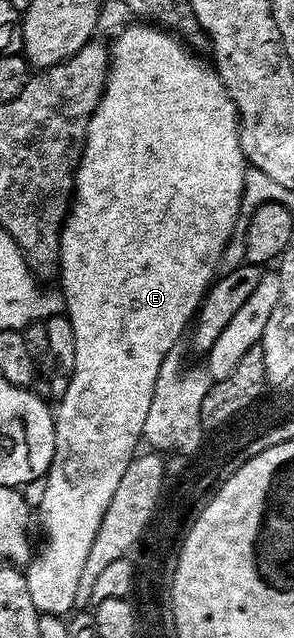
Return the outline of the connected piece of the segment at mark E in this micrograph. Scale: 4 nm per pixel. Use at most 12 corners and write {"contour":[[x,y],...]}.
{"contour":[[110,41],[58,282],[36,612],[78,578],[242,217],[240,117]]}

